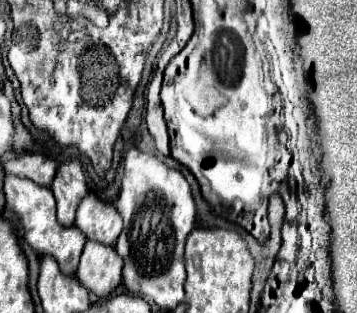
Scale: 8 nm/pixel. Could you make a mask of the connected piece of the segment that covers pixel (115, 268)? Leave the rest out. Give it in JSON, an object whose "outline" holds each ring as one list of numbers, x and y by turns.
{"outline":[[88,240,80,256,76,278,96,296,110,296,110,292,122,282,122,258,114,252,114,246]]}

